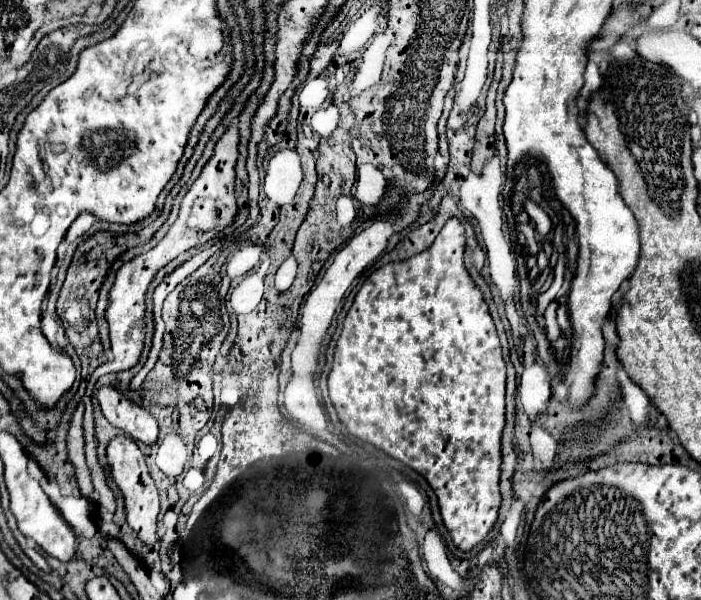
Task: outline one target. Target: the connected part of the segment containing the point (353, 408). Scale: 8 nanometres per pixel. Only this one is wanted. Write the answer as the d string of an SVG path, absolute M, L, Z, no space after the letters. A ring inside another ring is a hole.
M451 217L443 225L441 233L437 235L437 239L433 241L433 245L429 249L425 249L425 251L421 251L421 253L417 253L405 261L393 261L393 263L387 263L387 265L375 269L367 277L367 281L361 285L359 293L355 295L351 309L347 311L347 315L343 319L343 331L341 331L341 337L337 339L337 345L335 345L333 367L327 375L327 385L329 385L331 403L337 409L337 415L341 419L341 423L345 425L345 429L353 437L381 449L389 457L405 463L407 467L415 469L417 473L421 473L439 499L441 517L443 517L443 523L445 523L453 543L461 551L471 551L493 529L497 515L499 515L499 505L501 505L499 477L501 477L501 463L503 463L501 433L505 427L505 361L501 357L499 337L497 337L493 319L489 315L487 303L483 301L479 287L473 283L473 279L469 277L469 273L465 269L463 253L465 253L465 229L457 217Z

